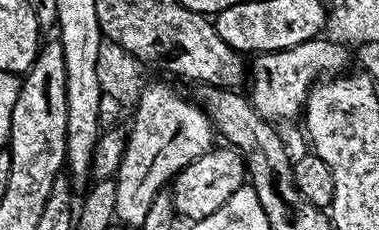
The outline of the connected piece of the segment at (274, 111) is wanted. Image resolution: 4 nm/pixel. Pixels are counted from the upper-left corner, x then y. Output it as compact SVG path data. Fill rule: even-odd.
M317 38L307 40L293 48L278 50L277 52L262 52L250 64L251 104L265 120L281 122L292 120L304 111L304 103L308 101L308 93L312 85L329 74L340 74L348 64L349 49L335 38Z

